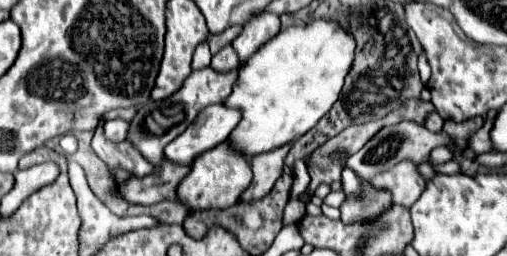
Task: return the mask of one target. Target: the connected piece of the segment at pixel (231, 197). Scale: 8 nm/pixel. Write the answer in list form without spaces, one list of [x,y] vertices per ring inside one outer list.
[[[225,141],[219,147],[199,155],[193,161],[191,171],[185,175],[185,179],[181,179],[181,183],[177,187],[177,201],[183,207],[187,207],[189,211],[227,209],[239,201],[239,195],[247,189],[247,185],[251,183],[251,177],[253,175],[251,175],[249,161],[243,155],[231,151]]]

